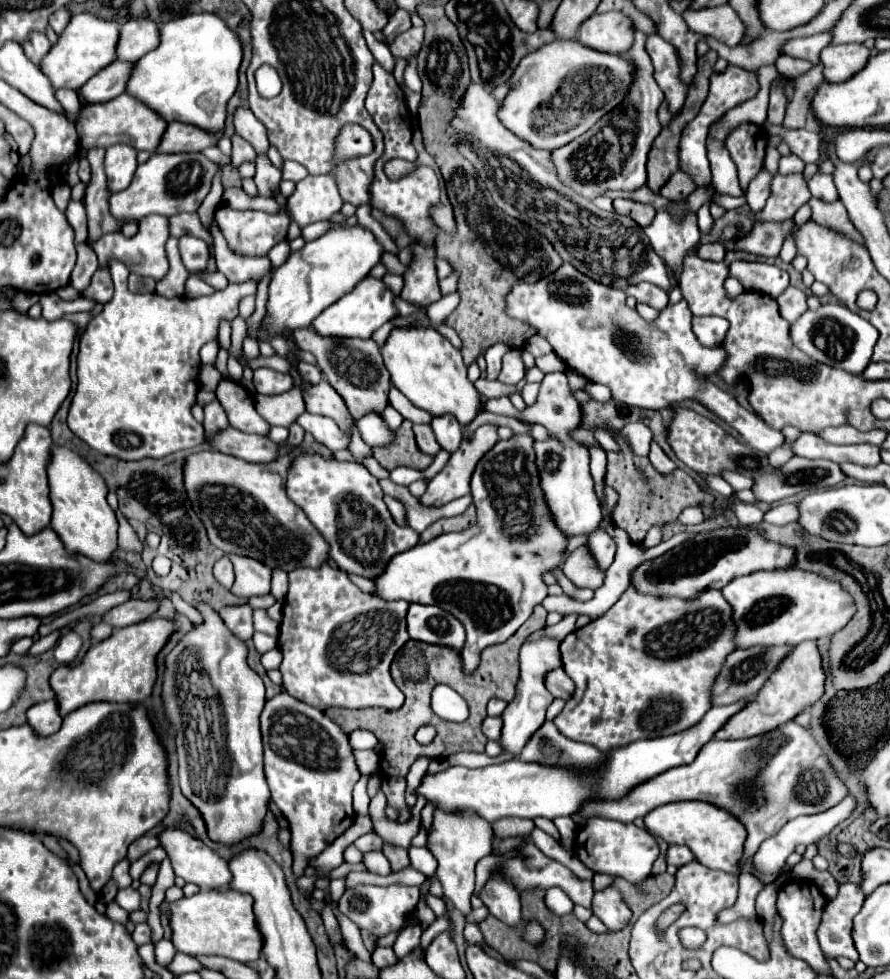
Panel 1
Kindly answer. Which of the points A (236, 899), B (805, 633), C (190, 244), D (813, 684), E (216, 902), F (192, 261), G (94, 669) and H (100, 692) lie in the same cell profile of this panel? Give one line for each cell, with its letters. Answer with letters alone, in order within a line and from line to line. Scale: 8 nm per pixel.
A E
B
C F
D
G H

